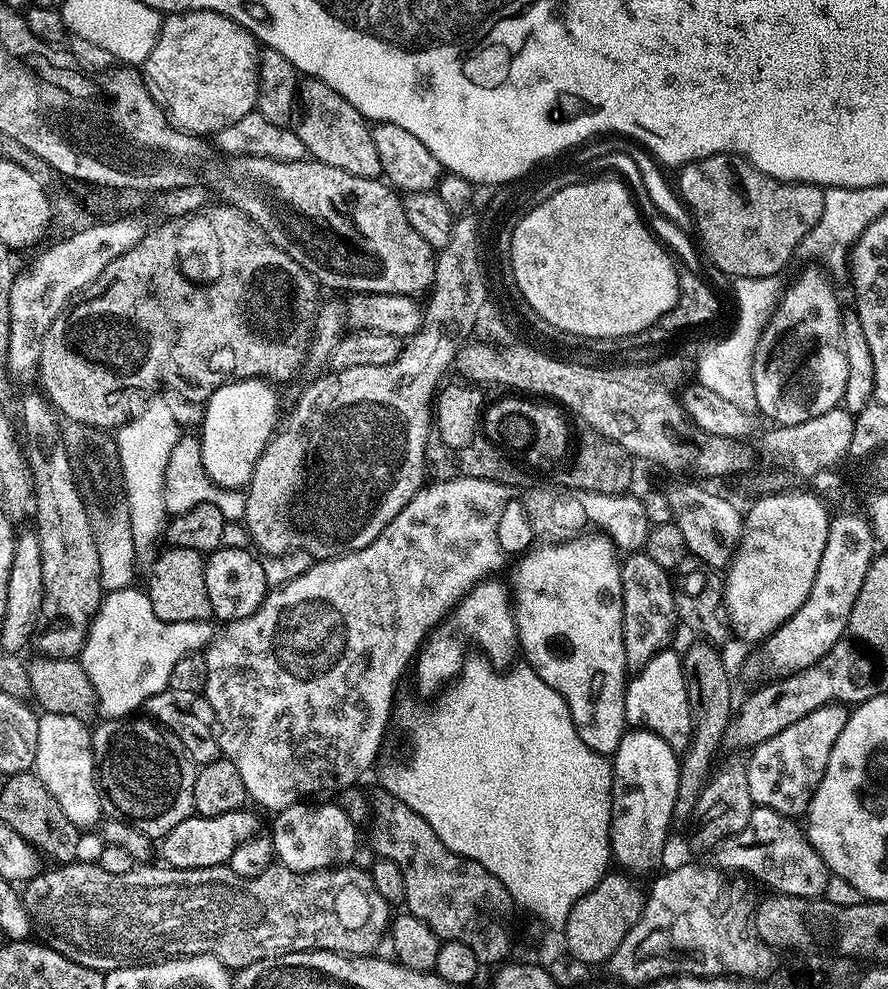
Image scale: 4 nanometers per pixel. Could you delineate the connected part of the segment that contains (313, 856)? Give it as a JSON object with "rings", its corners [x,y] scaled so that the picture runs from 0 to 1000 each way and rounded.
{"rings":[[[356,811],[329,813],[305,826],[304,844],[310,869],[332,882],[357,882],[364,878],[395,875],[403,852],[402,834],[394,831],[390,819],[385,819],[382,812],[351,812]]]}

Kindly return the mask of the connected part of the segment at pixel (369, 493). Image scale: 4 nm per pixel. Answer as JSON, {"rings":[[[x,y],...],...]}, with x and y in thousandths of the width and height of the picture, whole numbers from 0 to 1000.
{"rings":[[[468,356],[459,359],[450,358],[450,365],[439,366],[435,370],[394,370],[384,376],[370,375],[370,380],[360,380],[338,400],[333,414],[314,430],[313,436],[303,444],[295,455],[291,467],[284,473],[284,483],[277,490],[276,522],[274,533],[279,533],[279,542],[294,554],[298,563],[320,562],[323,558],[343,558],[352,567],[375,566],[378,562],[387,562],[391,558],[408,556],[435,536],[435,532],[449,518],[465,506],[468,498],[480,489],[479,453],[483,440],[483,432],[488,428],[484,414],[493,396],[493,389],[506,374],[500,371],[500,364],[486,364],[486,368],[477,368],[477,364],[468,364]]]}

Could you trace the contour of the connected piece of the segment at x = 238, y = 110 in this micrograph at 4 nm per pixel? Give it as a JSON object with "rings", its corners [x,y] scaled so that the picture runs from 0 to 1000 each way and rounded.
{"rings":[[[196,12],[184,17],[180,26],[180,37],[173,47],[173,51],[169,51],[167,60],[162,62],[160,73],[164,78],[166,84],[173,90],[175,96],[184,108],[185,115],[189,119],[189,124],[203,133],[212,133],[216,138],[230,140],[233,139],[233,133],[235,135],[249,133],[255,127],[264,127],[264,123],[268,123],[268,119],[277,119],[277,115],[286,112],[288,96],[291,95],[291,83],[293,82],[291,41],[284,33],[278,32],[268,22],[264,22],[244,12]]]}

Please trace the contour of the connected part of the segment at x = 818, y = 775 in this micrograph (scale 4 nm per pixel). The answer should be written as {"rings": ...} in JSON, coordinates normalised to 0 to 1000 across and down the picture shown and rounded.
{"rings":[[[931,712],[908,722],[908,726],[899,726],[894,734],[885,734],[881,742],[872,742],[872,746],[850,753],[846,757],[847,765],[841,765],[840,768],[845,787],[845,807],[848,814],[866,817],[882,825],[904,826],[909,822],[911,811],[914,810],[917,799],[921,799],[921,791],[926,791],[930,770],[935,770],[935,758],[939,758],[939,750],[944,750],[944,742],[948,742],[956,723],[956,717],[952,713]]]}

